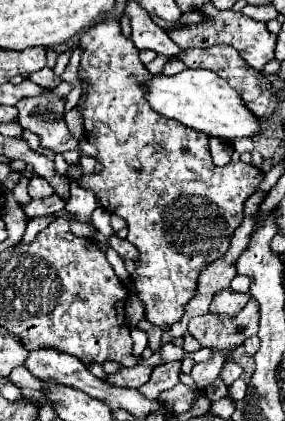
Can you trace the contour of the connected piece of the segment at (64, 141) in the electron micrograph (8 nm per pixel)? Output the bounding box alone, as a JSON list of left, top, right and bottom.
[18,95,78,153]

